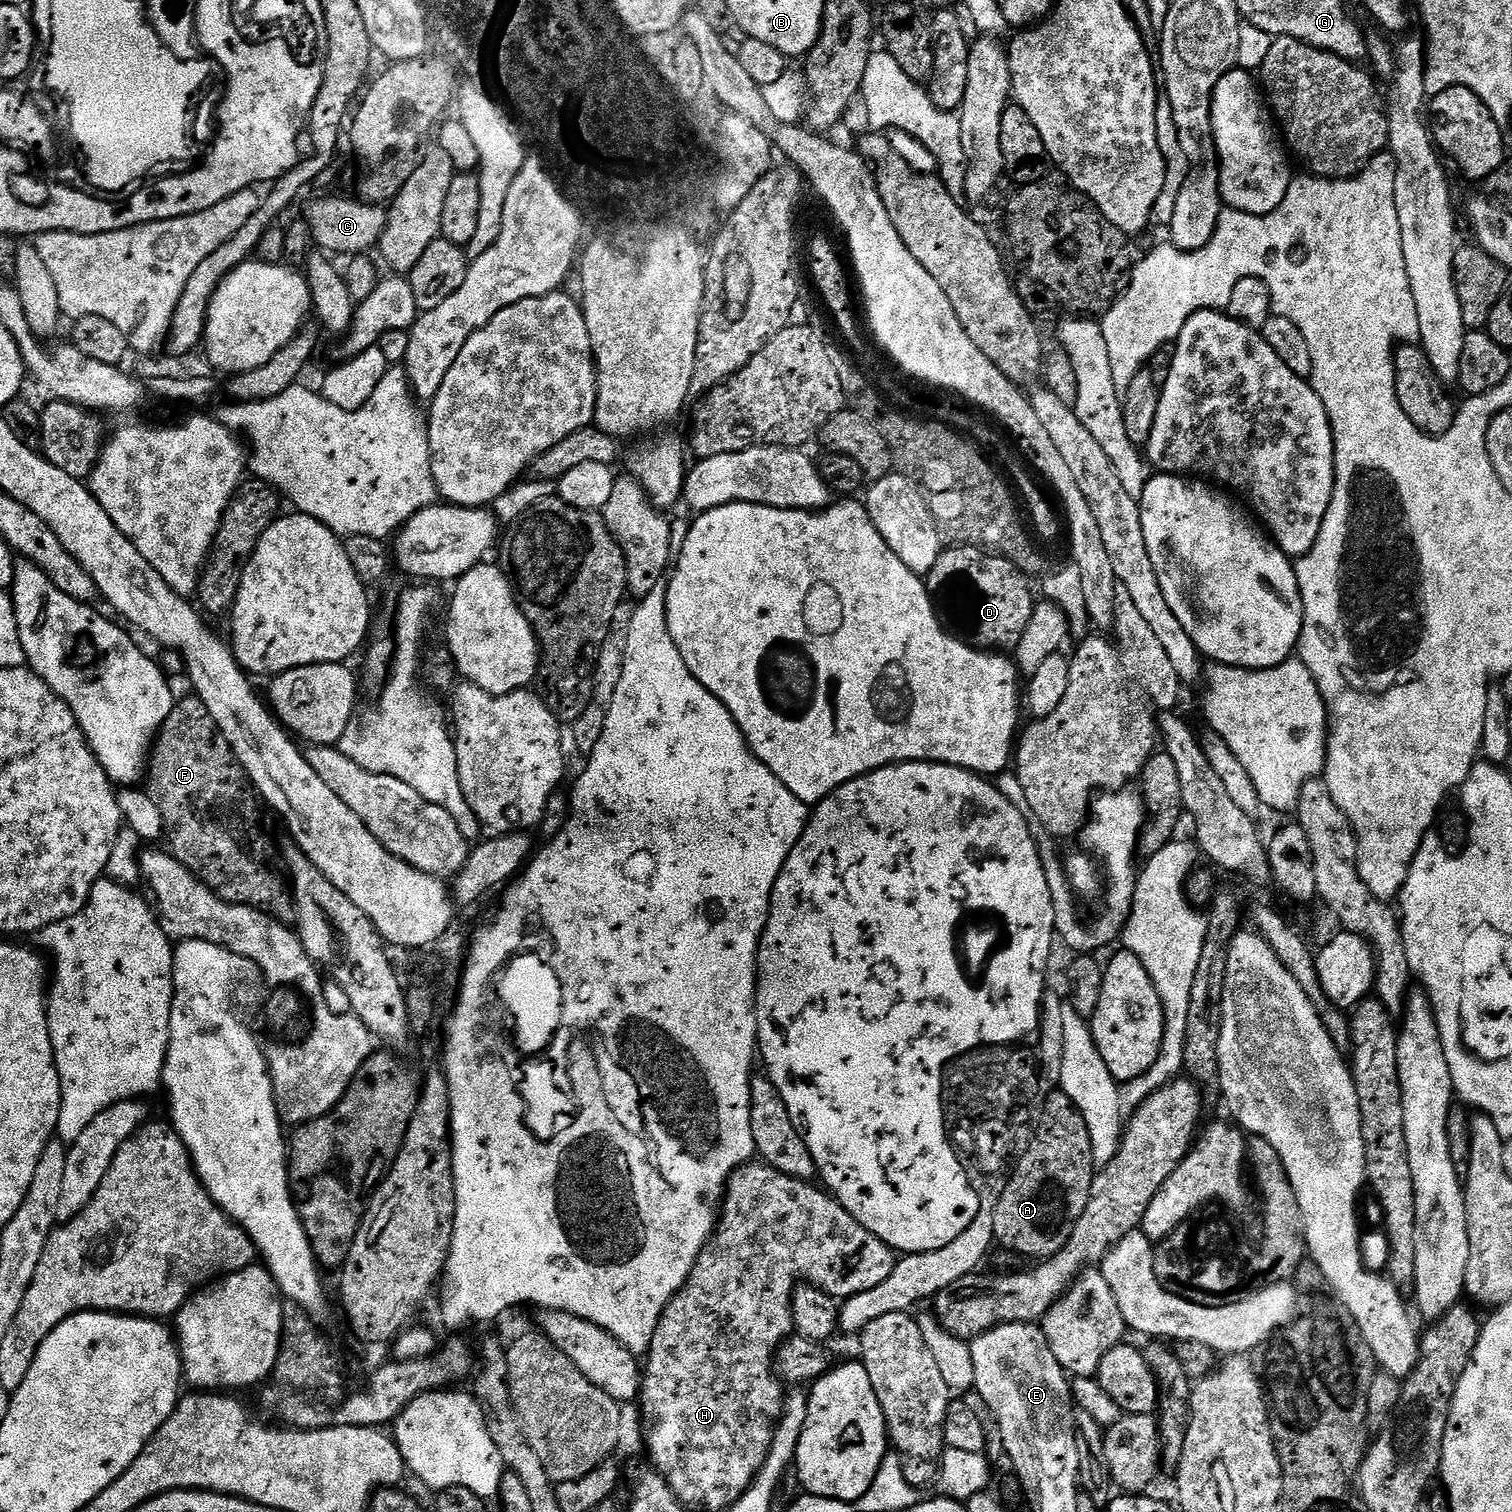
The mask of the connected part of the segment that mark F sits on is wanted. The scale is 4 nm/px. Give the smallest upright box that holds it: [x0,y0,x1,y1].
[146,694,296,922]

